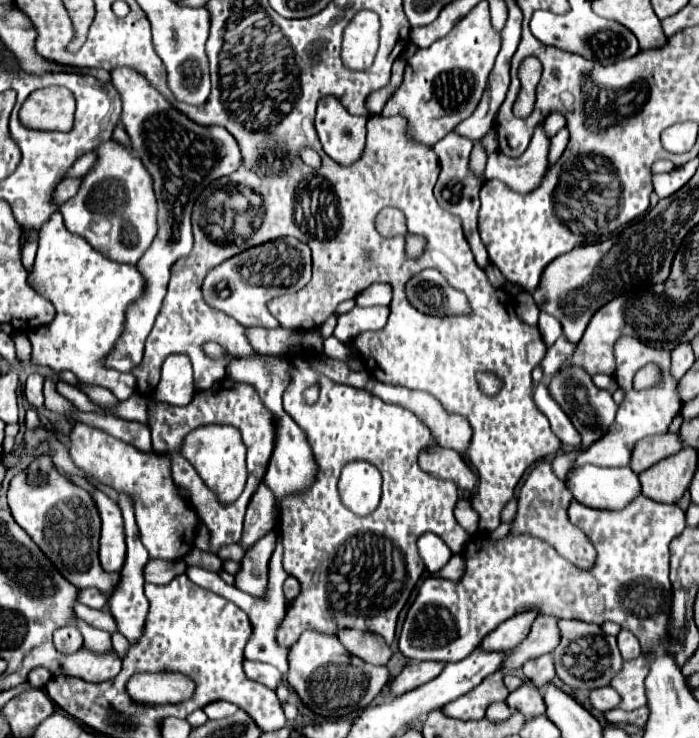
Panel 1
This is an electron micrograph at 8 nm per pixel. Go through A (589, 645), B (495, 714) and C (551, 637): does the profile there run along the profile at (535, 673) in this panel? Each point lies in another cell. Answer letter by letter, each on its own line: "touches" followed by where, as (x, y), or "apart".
A: touches (553, 664)
B: apart
C: touches (533, 659)

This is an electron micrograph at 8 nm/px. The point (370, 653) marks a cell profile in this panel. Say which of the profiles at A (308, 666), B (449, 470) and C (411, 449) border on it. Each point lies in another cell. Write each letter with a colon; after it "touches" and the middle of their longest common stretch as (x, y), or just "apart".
A: touches (357, 656)
B: apart
C: touches (365, 630)

